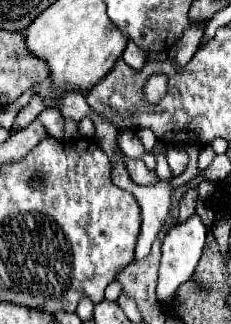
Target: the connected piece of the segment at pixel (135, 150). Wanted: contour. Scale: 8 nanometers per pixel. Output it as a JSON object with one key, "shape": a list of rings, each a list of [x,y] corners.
{"shape":[[[122,130],[118,132],[118,148],[128,156],[128,158],[142,158],[144,146],[138,140],[136,130]]]}

